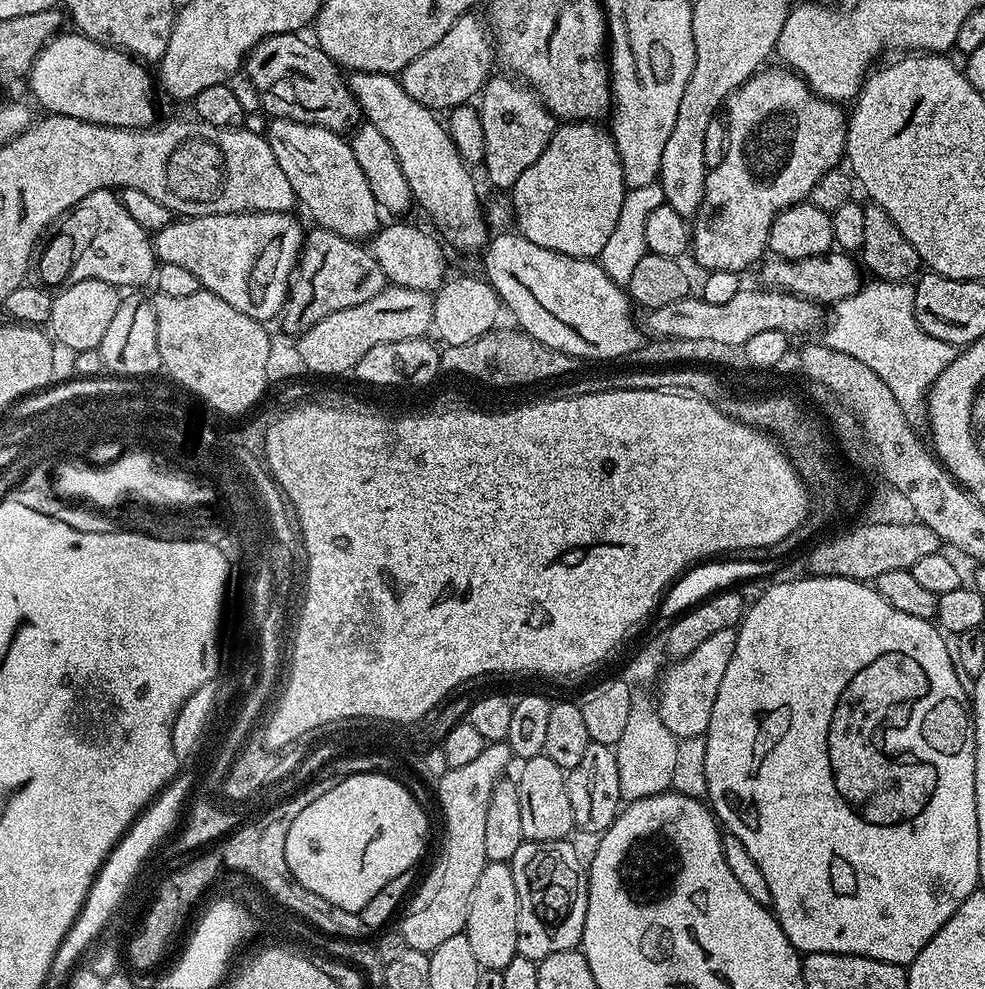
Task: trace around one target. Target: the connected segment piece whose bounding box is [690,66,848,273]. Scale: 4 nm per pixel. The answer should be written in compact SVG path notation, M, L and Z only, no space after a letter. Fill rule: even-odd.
M775 66L776 68L770 67L765 67L763 70L753 73L740 88L734 89L726 99L726 109L728 108L728 116L726 115L728 139L724 146L724 161L715 165L707 173L705 178L705 197L702 198L701 206L697 210L694 223L690 228L690 256L693 256L704 267L704 270L708 272L730 270L731 272L743 273L745 271L744 268L750 267L752 263L755 265L769 251L768 235L770 234L776 215L783 208L805 203L811 197L818 178L822 178L822 174L826 174L831 168L837 167L846 156L844 143L848 137L848 121L846 119L845 109L843 112L840 109L843 107L839 103L831 100L823 100L821 96L815 95L812 89L808 87L807 82L801 76L797 76L795 72L791 72L788 68L783 66Z

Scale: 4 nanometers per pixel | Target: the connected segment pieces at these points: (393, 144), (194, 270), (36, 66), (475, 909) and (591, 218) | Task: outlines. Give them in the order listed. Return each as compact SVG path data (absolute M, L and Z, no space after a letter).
M354 72L347 77L348 88L352 92L352 97L359 104L363 119L367 123L372 124L382 133L382 138L386 138L386 142L390 142L390 150L394 150L394 154L398 158L398 166L402 166L402 174L406 174L406 182L410 186L412 191L413 201L418 205L424 212L428 212L428 216L441 228L442 231L448 232L448 240L456 248L461 248L464 252L476 252L479 253L483 249L484 245L488 243L490 239L490 228L486 223L486 212L482 207L482 200L480 204L480 196L476 193L476 180L472 177L473 169L469 165L464 163L464 159L460 157L460 152L456 148L456 144L452 140L452 136L447 130L447 127L442 123L435 111L426 106L422 106L422 102L414 102L414 98L410 98L410 94L406 94L406 90L401 86L399 79L395 75L386 72Z
M235 212L234 214L218 214L217 216L176 218L173 219L172 223L167 224L165 228L161 228L159 232L155 233L156 258L160 264L183 266L186 270L190 270L190 274L194 274L194 278L198 278L203 291L218 294L218 298L222 298L222 302L230 302L230 306L234 306L234 310L242 310L242 314L250 314L250 318L261 322L269 322L268 320L272 319L275 321L284 310L284 304L288 298L288 282L295 270L296 261L300 257L301 248L304 247L306 232L305 229L300 229L300 224L294 217L295 215L286 212Z
M68 30L53 36L41 49L28 68L26 83L32 91L33 98L45 108L43 110L45 113L78 118L82 122L111 128L147 128L157 117L155 118L156 112L152 109L154 76L144 68L147 67L138 62L135 56L121 52L119 48L100 44L88 36L80 35L75 30Z
M489 862L478 877L474 894L470 894L470 910L464 927L464 932L470 938L470 946L474 949L474 958L478 958L481 969L502 970L518 955L516 943L519 913L518 886L514 886L511 863Z
M564 122L550 138L542 158L522 173L510 190L519 235L546 250L567 256L599 257L626 195L623 166L612 133L596 122Z

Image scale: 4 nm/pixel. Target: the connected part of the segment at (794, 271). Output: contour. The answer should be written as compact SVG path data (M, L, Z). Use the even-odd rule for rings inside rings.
M829 250L817 256L797 261L768 258L759 265L759 268L759 283L761 285L777 292L795 292L802 298L815 300L821 306L834 306L839 300L852 296L862 286L862 279L860 280L861 265L843 250Z

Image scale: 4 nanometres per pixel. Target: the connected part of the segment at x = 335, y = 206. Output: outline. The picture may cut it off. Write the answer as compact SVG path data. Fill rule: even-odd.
M272 118L269 119L269 121L268 132L266 131L266 139L270 146L270 150L274 150L274 158L278 162L278 166L282 166L282 174L286 174L286 178L290 178L290 186L296 192L297 201L302 205L302 208L304 204L305 210L316 219L315 223L319 225L319 227L328 228L330 231L334 231L337 234L344 236L346 239L357 242L364 242L375 236L382 224L382 219L380 220L382 212L376 203L374 194L370 190L370 182L366 182L366 174L362 174L362 166L358 166L358 158L354 158L354 150L352 149L351 143L349 143L341 133L331 132L317 124L300 124L297 120L286 120L283 118Z

